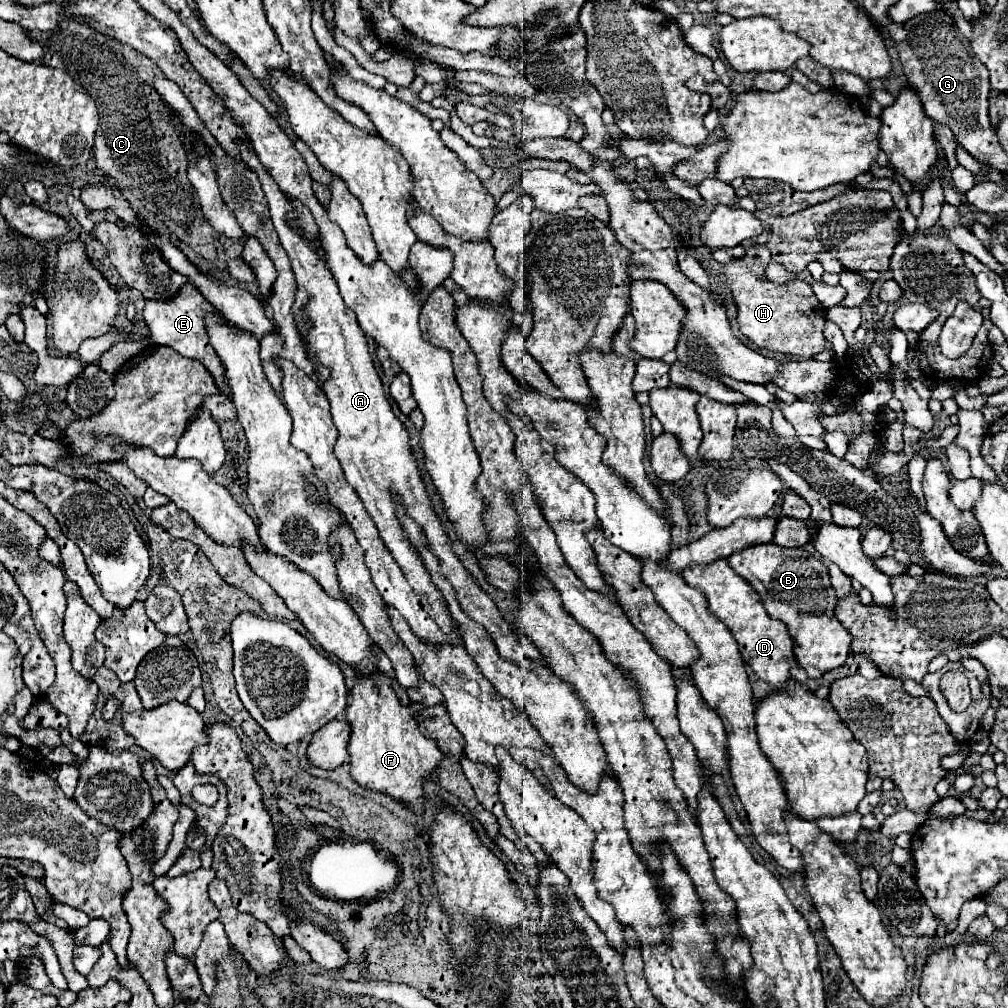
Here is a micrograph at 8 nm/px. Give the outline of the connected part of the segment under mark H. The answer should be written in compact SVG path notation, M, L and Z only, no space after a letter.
M736 260L732 264L726 264L722 272L726 276L726 284L738 308L736 314L738 328L752 344L756 344L756 348L802 356L802 358L810 358L812 354L824 350L826 338L822 330L826 314L824 306L816 300L808 284L800 282L800 284L782 286L774 282L762 282L758 276L764 274L764 268L746 260Z

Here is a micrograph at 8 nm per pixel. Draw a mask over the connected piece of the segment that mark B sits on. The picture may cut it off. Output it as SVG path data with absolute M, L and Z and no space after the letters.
M768 542L734 552L728 562L760 594L770 618L786 624L788 634L794 640L794 658L810 678L818 680L828 670L846 662L852 636L834 616L838 598L830 584L828 562L814 548L784 548Z

